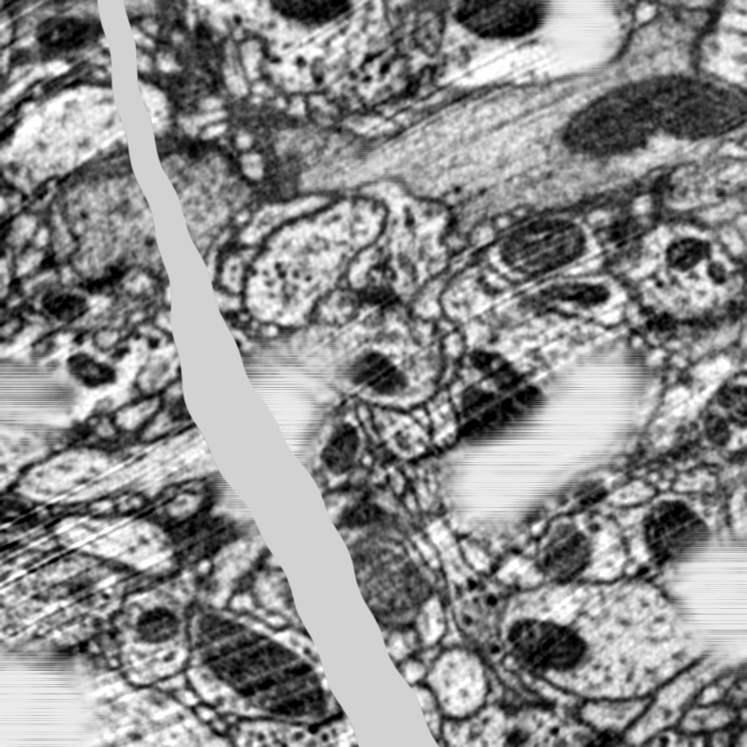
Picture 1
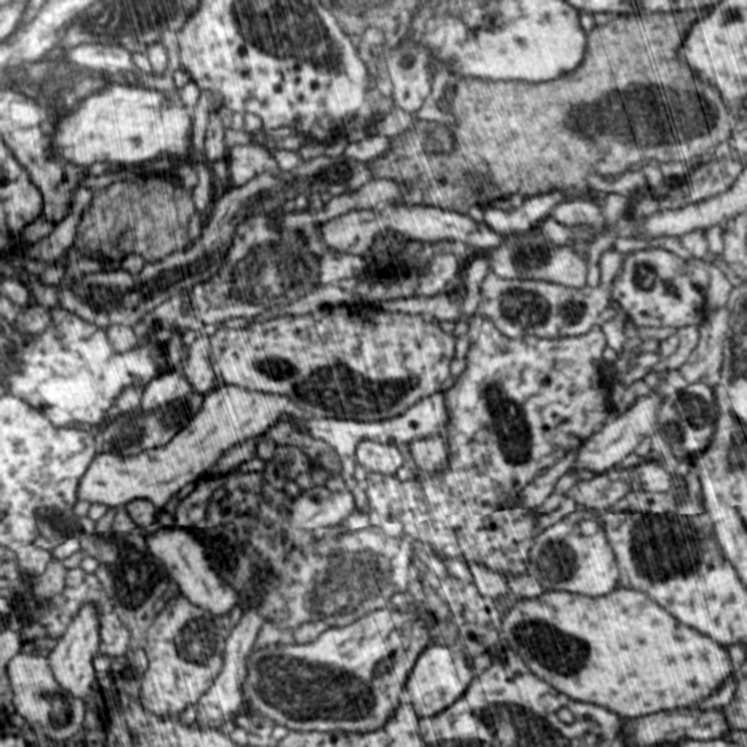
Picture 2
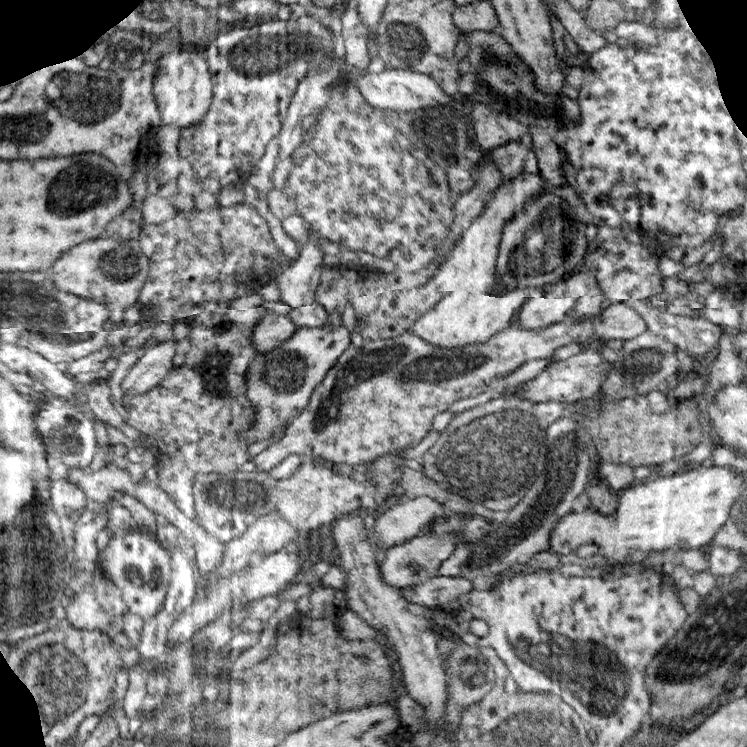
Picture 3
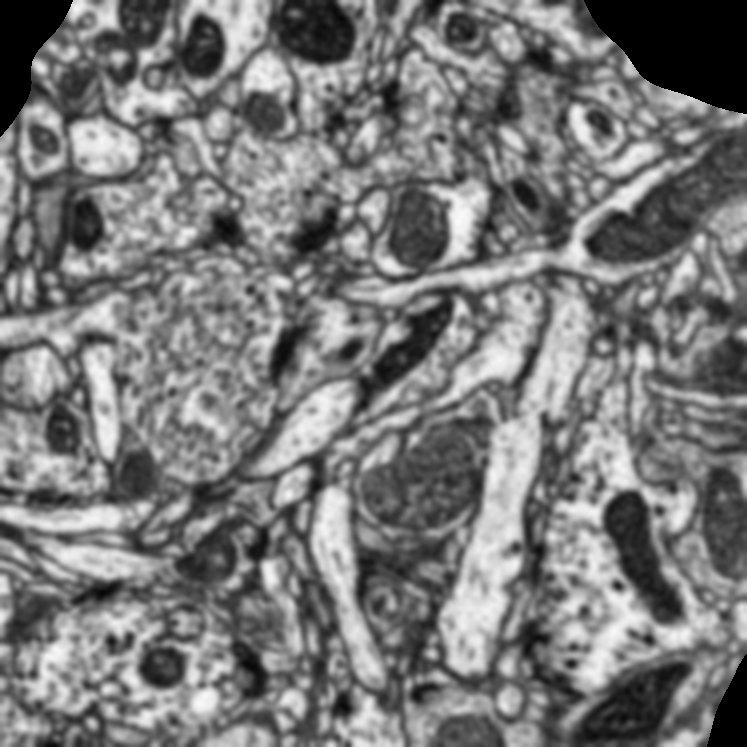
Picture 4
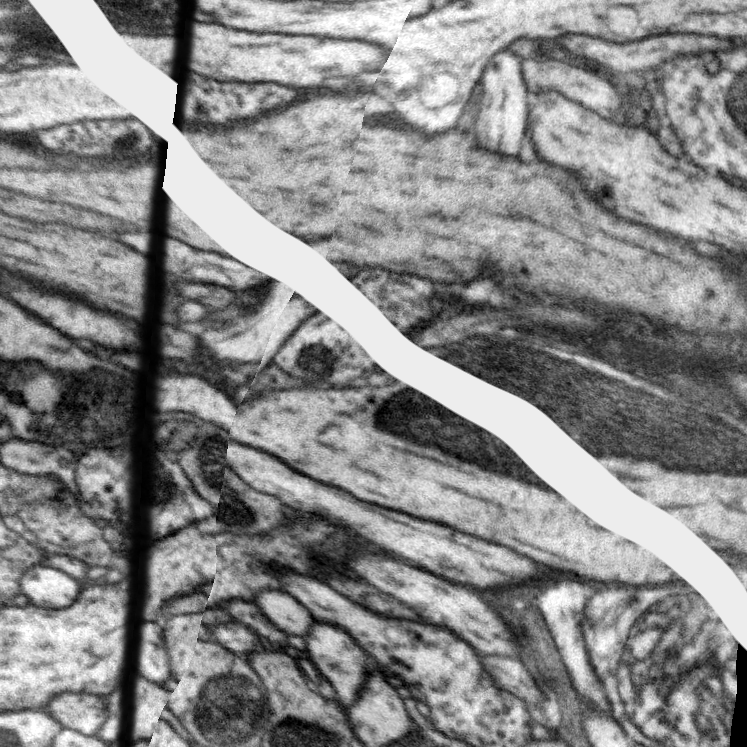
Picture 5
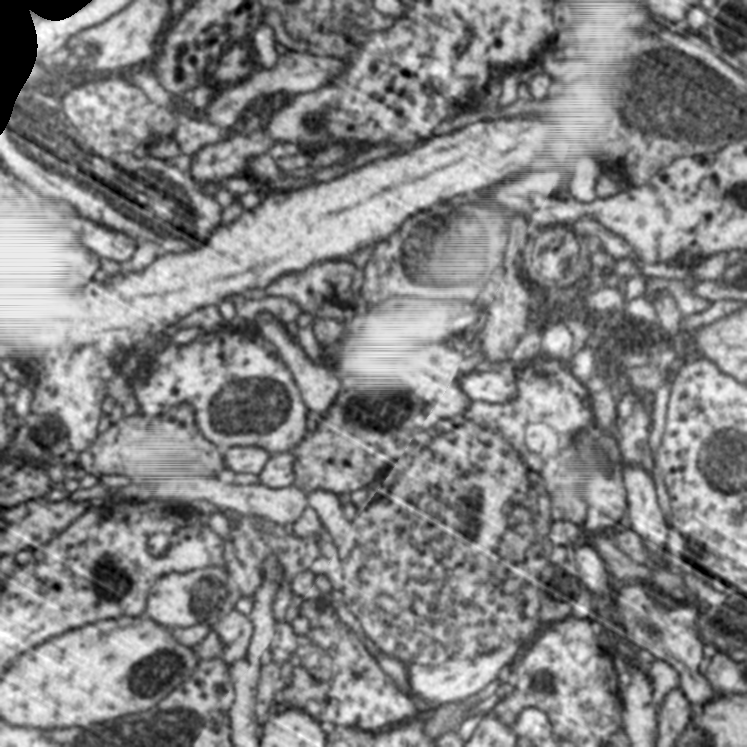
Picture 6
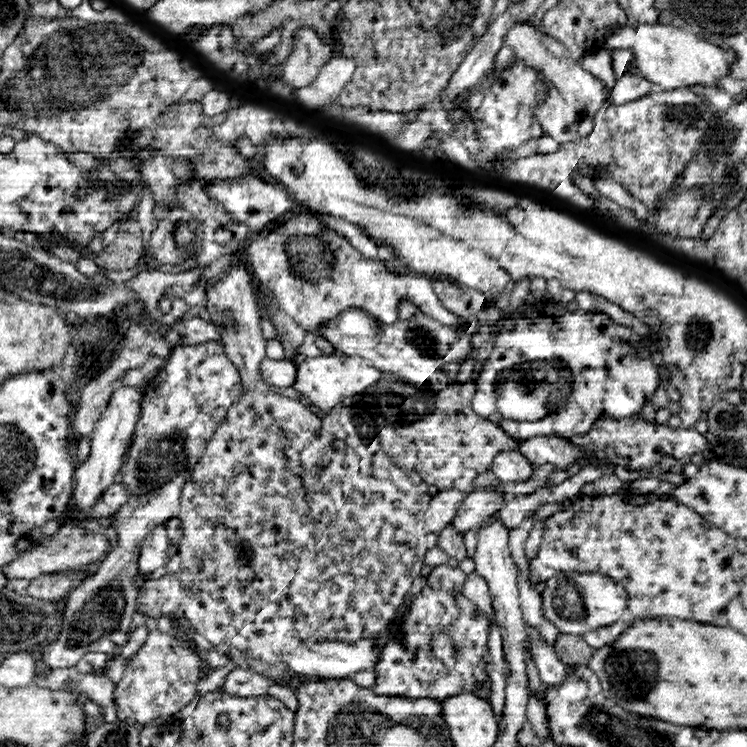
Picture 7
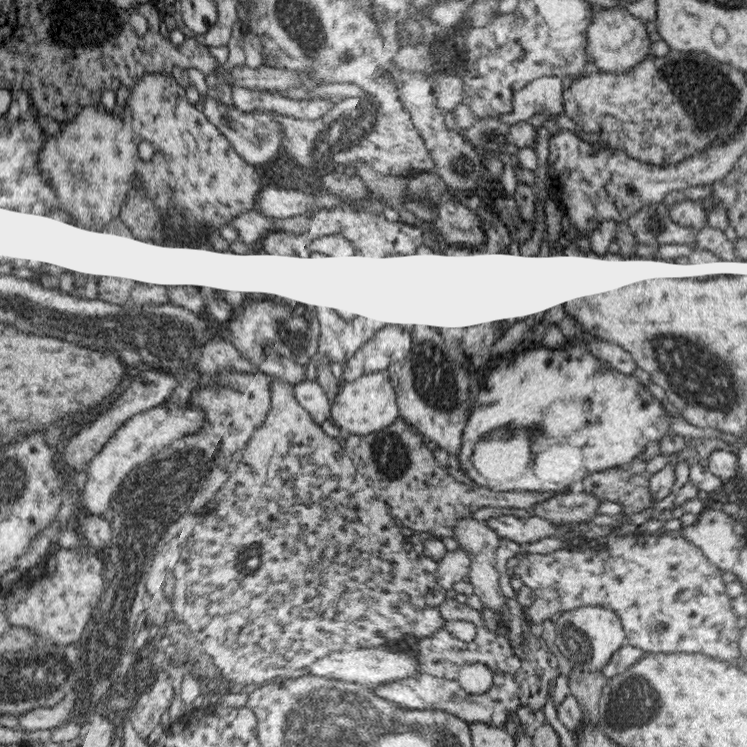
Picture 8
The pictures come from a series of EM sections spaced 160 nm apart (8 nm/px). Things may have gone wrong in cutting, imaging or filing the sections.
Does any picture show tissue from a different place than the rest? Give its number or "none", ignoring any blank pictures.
5

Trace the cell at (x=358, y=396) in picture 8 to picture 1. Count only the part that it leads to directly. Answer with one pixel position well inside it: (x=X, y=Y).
(x=78, y=476)

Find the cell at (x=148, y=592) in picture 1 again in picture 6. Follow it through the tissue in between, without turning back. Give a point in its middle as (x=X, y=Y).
(x=566, y=674)

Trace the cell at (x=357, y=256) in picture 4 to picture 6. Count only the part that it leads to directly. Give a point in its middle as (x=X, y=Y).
(x=279, y=472)

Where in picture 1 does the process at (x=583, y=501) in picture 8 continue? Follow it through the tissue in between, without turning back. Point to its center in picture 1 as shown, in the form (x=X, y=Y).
(x=442, y=414)

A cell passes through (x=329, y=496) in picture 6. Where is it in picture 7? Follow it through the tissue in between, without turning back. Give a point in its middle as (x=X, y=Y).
(x=440, y=513)

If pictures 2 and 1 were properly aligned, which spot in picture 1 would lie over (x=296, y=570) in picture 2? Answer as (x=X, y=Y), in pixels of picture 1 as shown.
(x=268, y=570)

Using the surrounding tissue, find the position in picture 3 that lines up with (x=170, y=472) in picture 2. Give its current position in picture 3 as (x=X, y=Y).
(x=491, y=218)

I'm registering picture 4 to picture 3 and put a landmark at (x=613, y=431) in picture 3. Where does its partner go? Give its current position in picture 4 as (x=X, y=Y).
(x=393, y=590)

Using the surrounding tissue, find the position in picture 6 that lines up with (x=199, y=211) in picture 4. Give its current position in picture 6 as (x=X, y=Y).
(x=318, y=633)

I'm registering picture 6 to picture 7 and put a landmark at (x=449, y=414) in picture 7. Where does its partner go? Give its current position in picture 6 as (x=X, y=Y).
(x=320, y=428)

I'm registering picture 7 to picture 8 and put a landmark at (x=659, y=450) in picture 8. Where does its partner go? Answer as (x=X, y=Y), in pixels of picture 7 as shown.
(x=664, y=412)

